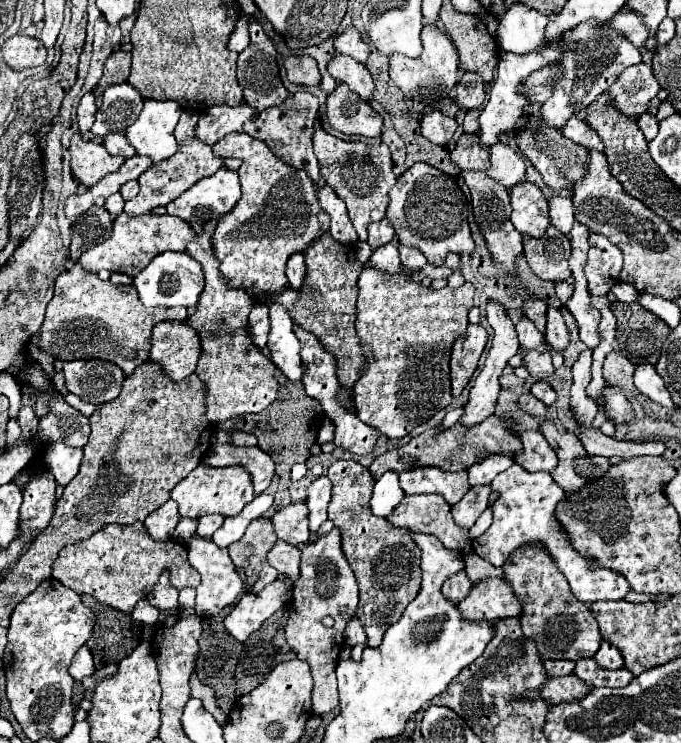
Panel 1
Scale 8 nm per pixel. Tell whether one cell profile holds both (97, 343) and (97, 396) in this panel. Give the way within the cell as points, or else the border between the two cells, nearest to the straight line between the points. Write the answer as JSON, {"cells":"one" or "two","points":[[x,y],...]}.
{"cells":"two","points":[[64,362],[79,359],[102,359],[105,361],[110,361],[111,363],[115,363],[115,365],[118,365],[126,373],[126,376]]}

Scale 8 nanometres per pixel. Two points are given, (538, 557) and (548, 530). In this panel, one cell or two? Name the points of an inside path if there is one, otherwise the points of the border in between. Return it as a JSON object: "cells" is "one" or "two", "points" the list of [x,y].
{"cells":"two","points":[[502,567],[515,549],[539,539],[549,552],[549,555],[551,555],[551,558],[556,561],[558,569],[565,575],[572,593],[577,596]]}

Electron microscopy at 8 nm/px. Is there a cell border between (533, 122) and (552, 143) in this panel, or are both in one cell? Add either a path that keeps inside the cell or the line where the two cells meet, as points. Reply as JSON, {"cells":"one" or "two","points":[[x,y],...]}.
{"cells":"one","points":[[539,135]]}

